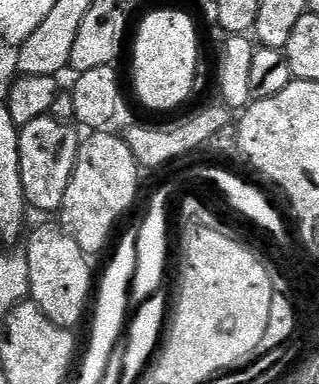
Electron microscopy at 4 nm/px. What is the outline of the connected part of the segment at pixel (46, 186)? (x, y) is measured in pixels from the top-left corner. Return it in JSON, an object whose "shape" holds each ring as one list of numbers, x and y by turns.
{"shape":[[49,116,32,120,18,131,20,148,20,176,24,184,24,196,31,207,38,210,61,211,64,192,72,180,76,168,76,156,80,145,80,134,69,122,61,122]]}

